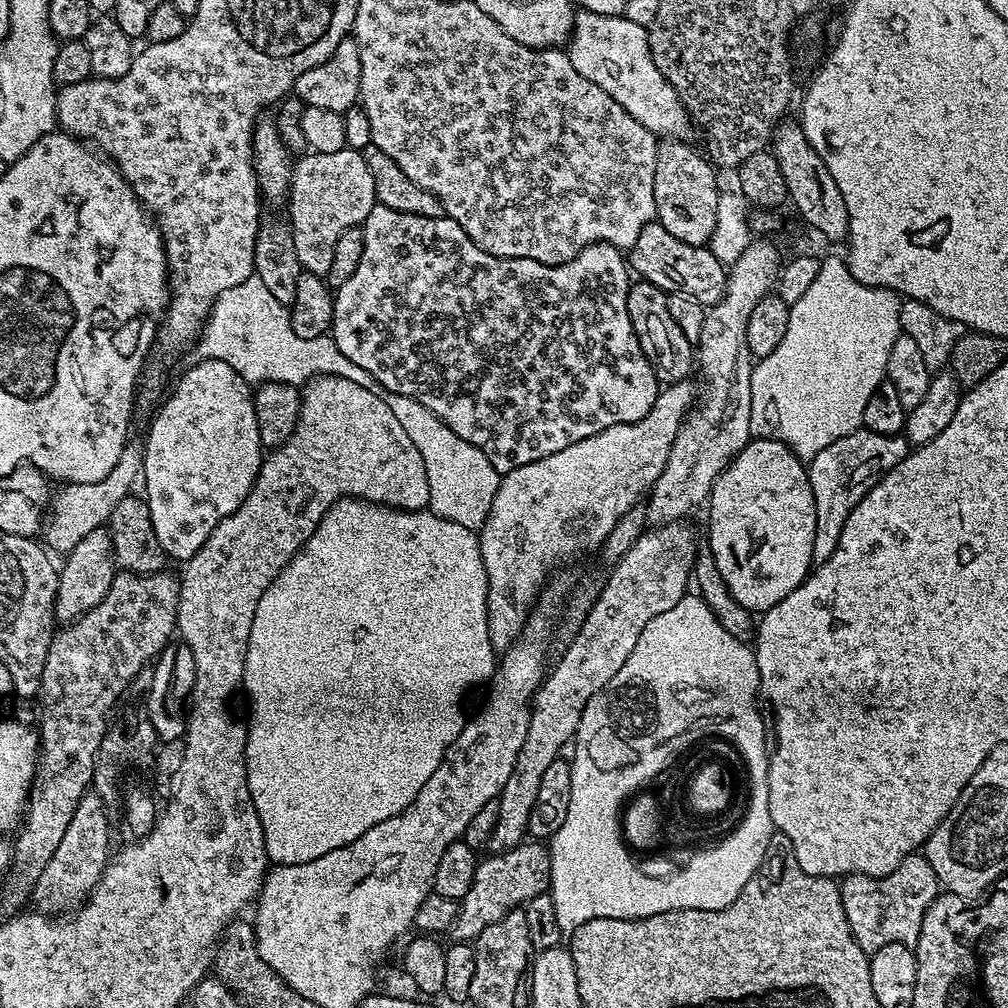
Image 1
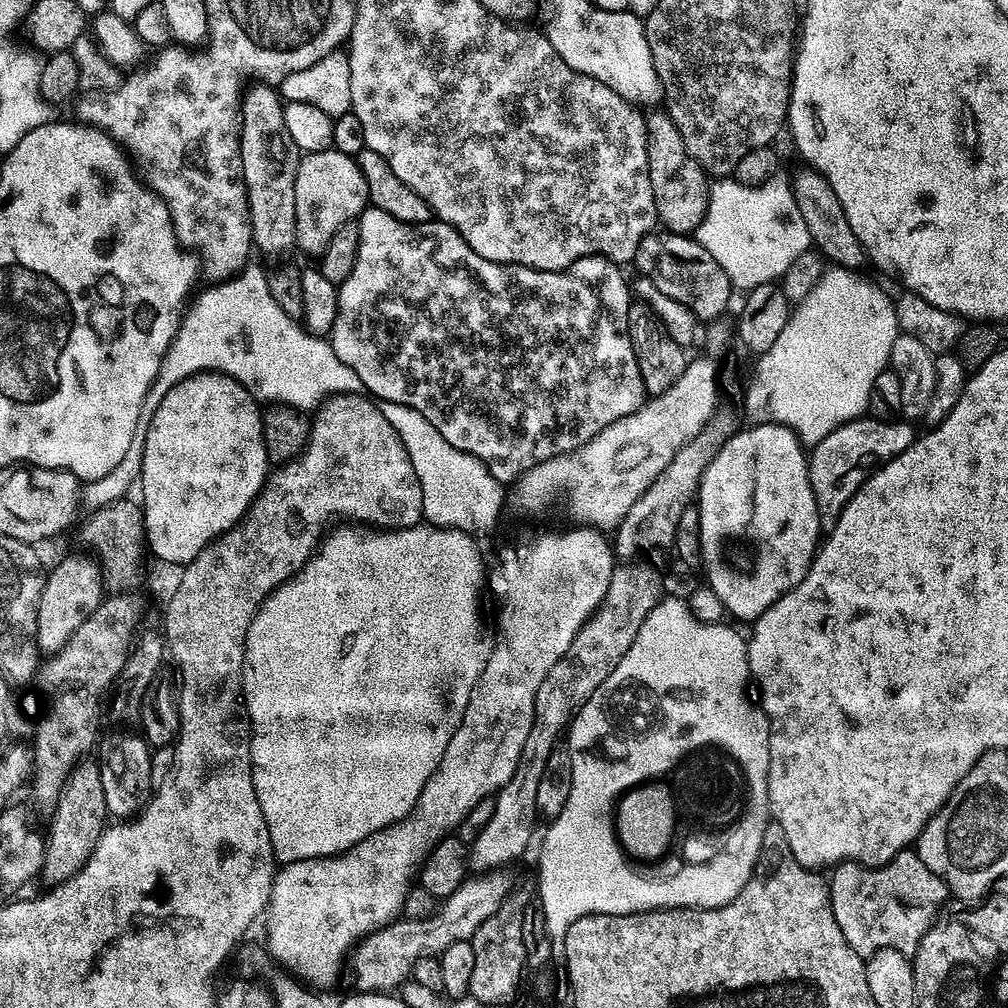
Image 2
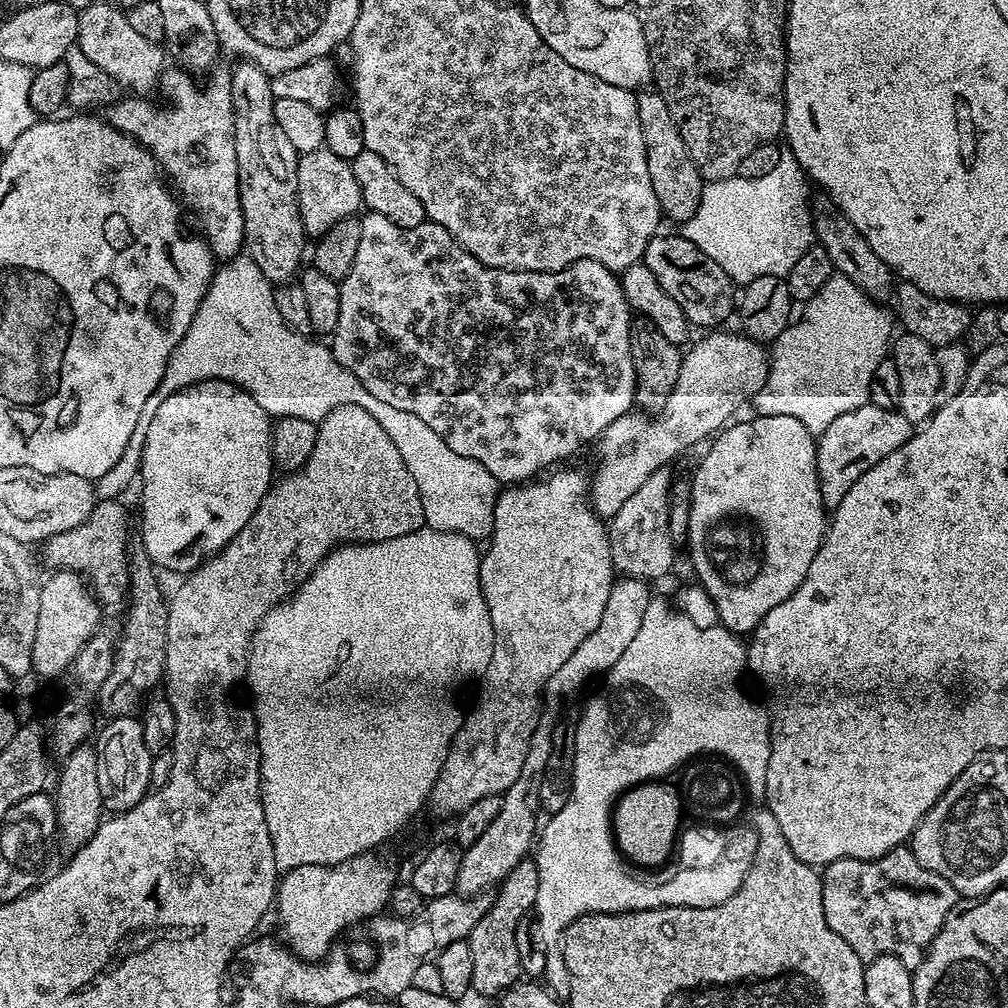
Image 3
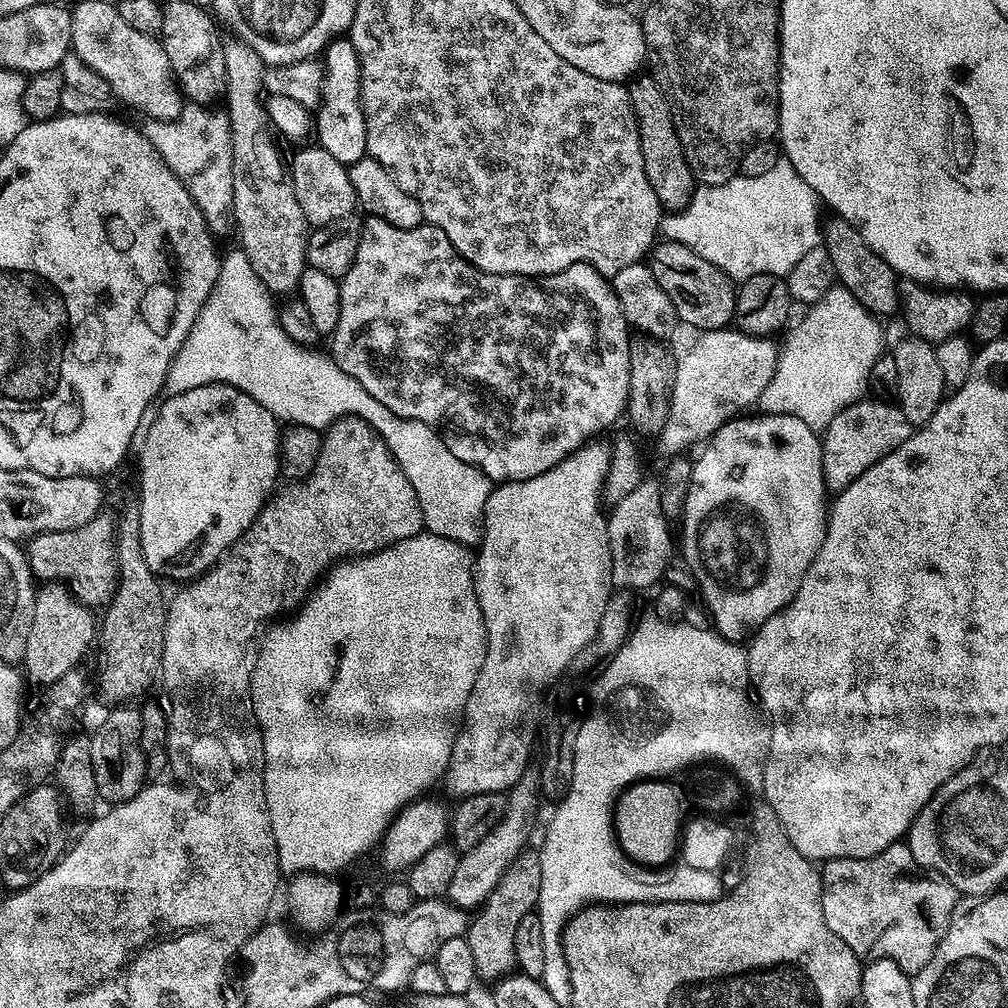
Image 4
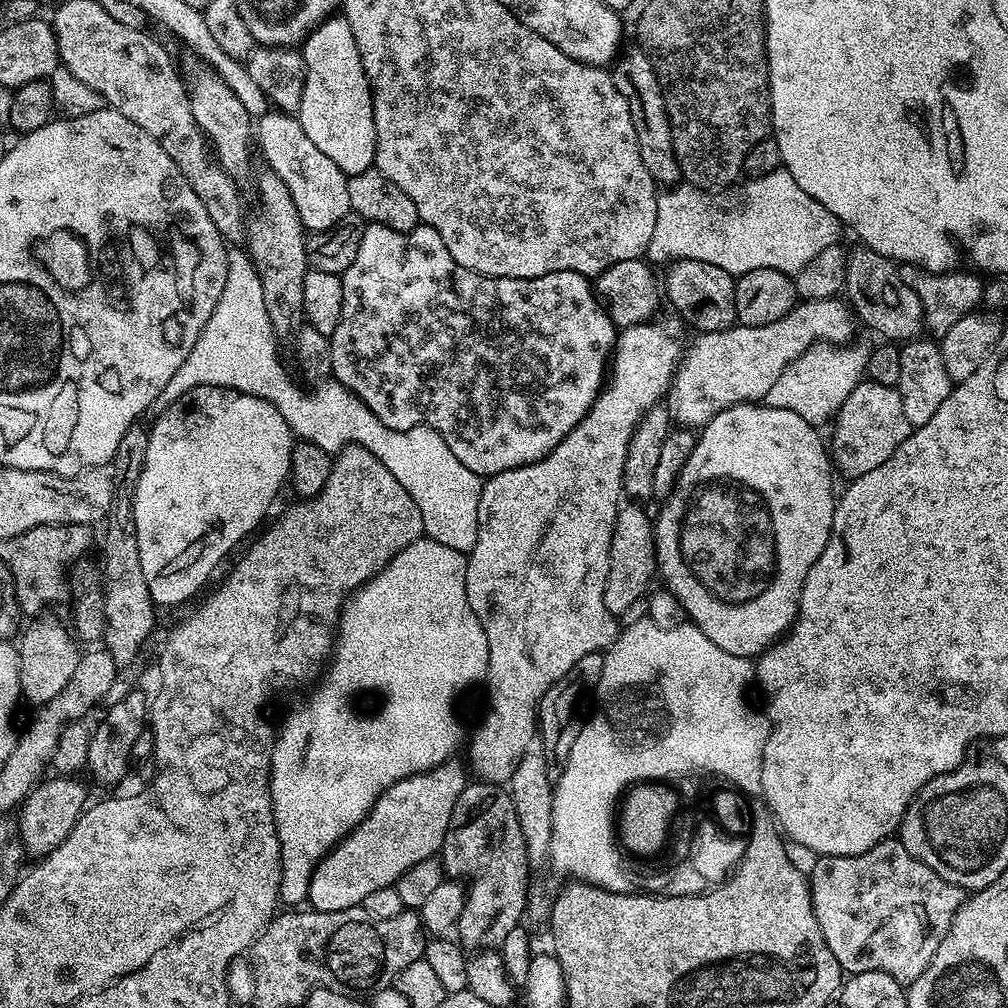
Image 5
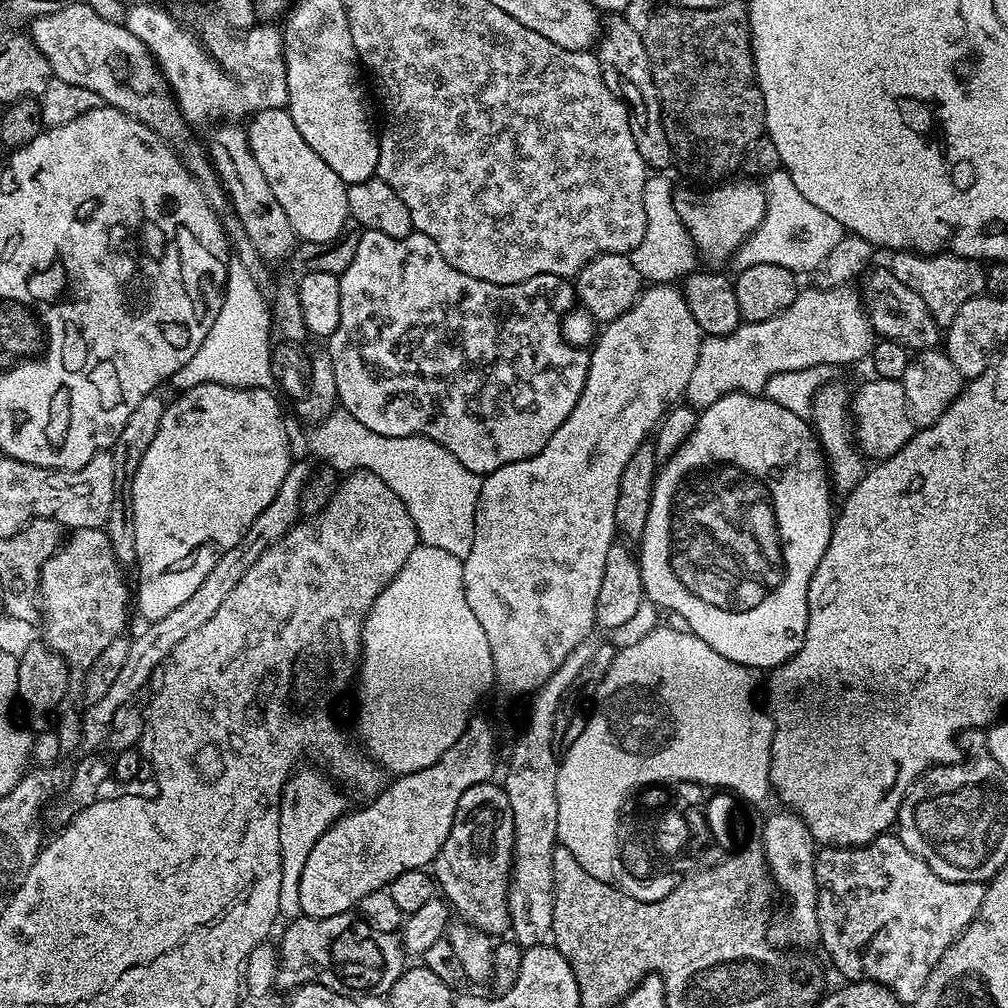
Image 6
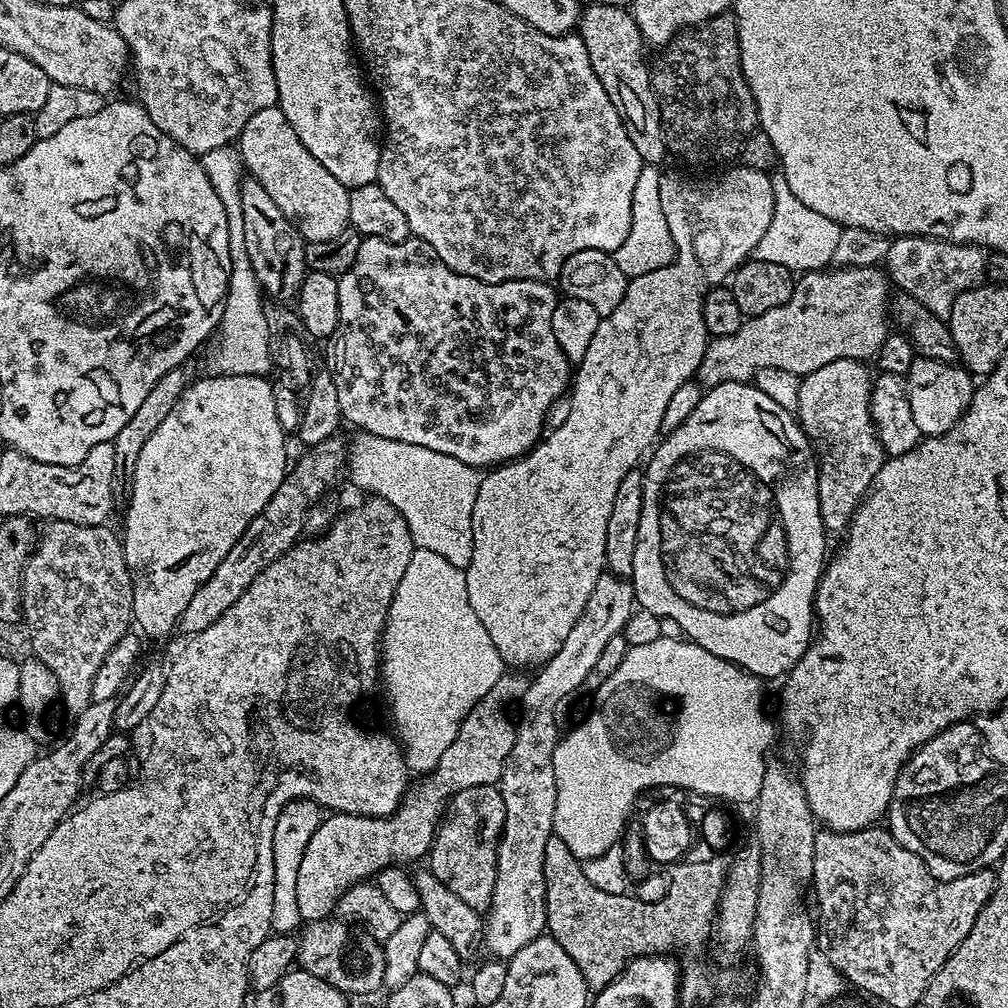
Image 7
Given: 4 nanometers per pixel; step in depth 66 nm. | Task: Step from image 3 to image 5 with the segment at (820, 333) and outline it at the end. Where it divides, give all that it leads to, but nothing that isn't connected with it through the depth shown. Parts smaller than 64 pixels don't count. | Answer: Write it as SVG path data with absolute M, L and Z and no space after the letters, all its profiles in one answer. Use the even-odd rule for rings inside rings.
M827 342L812 345L801 354L770 386L766 402L771 408L778 410L794 410L798 418L806 418L806 422L817 426L827 425L836 415L836 411L846 402L850 390L865 379L868 370L869 345L849 343L837 346Z

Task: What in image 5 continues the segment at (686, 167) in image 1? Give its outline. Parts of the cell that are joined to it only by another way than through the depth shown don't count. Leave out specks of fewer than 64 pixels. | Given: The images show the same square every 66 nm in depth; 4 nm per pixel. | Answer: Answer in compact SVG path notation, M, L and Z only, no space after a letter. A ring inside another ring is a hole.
M639 50L626 52L619 57L618 62L611 65L610 71L614 86L628 100L630 118L634 122L634 134L638 138L638 150L642 154L642 166L646 166L646 170L657 185L679 185L682 180L680 167L674 154L668 111L664 105L664 95L660 92L660 83L654 74L654 66L650 66L644 52Z

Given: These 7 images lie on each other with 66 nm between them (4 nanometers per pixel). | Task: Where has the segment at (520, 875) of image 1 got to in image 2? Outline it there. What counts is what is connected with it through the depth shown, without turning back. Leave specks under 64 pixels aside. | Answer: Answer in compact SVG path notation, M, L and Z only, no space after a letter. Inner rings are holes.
M493 870L469 875L468 879L454 890L454 894L443 897L429 920L401 918L362 940L355 951L356 988L361 992L388 992L399 989L411 977L412 963L423 956L439 957L446 946L454 942L471 940L482 922L493 919L504 904L512 888L512 876L508 870Z

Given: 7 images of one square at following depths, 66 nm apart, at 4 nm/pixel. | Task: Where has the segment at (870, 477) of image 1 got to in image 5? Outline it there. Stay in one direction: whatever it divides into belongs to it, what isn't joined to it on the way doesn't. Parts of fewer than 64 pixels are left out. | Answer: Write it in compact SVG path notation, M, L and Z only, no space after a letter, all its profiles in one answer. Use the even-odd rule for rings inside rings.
M867 378L850 390L846 402L842 402L836 411L831 428L830 459L835 471L847 478L861 476L874 470L874 466L882 466L882 462L886 462L886 458L890 458L890 454L894 454L914 431L910 418L906 418L906 410L902 410L899 387L882 386L882 382Z

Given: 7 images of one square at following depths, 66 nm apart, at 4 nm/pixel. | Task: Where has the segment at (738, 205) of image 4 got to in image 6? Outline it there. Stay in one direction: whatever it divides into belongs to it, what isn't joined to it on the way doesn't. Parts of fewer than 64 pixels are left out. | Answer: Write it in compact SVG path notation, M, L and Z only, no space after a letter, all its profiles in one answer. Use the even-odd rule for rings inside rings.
M786 171L771 172L763 177L766 194L766 214L760 225L746 237L744 243L734 253L737 269L750 266L782 266L797 274L815 272L818 262L834 250L837 242L846 235L842 225L830 214L818 210L814 202L809 202L794 186L794 178ZM649 175L642 206L646 206L646 232L642 234L642 242L632 249L630 259L634 270L638 270L641 278L648 282L676 282L693 271L692 259L697 259L698 253L692 247L688 233L684 231L684 223L672 205L674 184L667 180L667 175Z

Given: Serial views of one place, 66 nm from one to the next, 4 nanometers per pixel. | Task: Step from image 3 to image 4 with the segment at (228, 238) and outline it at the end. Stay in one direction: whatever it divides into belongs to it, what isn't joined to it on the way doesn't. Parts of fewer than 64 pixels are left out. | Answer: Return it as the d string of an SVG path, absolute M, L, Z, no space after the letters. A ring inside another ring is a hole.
M206 110L192 111L196 112L183 114L173 123L149 123L146 135L166 162L166 166L170 166L170 170L174 170L174 174L186 186L198 210L202 210L209 228L219 230L224 223L229 223L232 210L232 135L227 121L221 115L210 116Z

